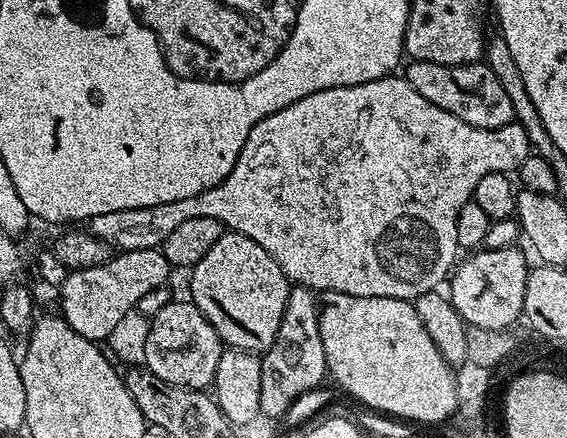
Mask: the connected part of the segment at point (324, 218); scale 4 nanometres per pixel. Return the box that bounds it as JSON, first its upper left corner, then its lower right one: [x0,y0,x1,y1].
[89,77,533,301]

